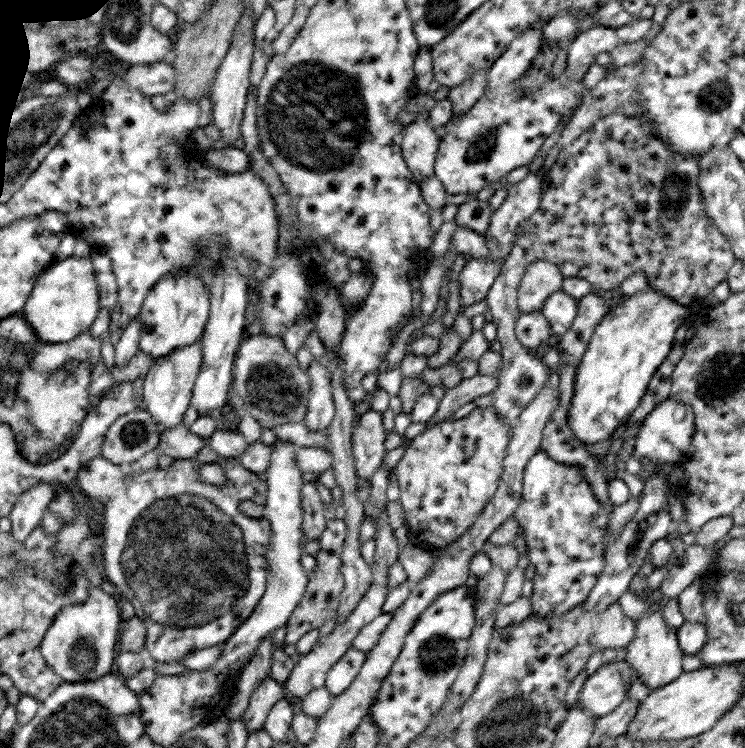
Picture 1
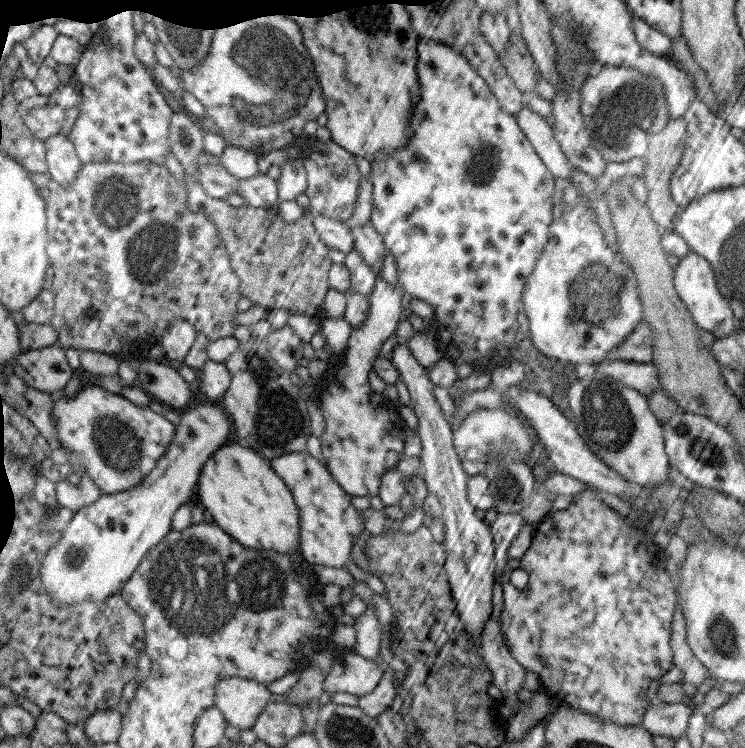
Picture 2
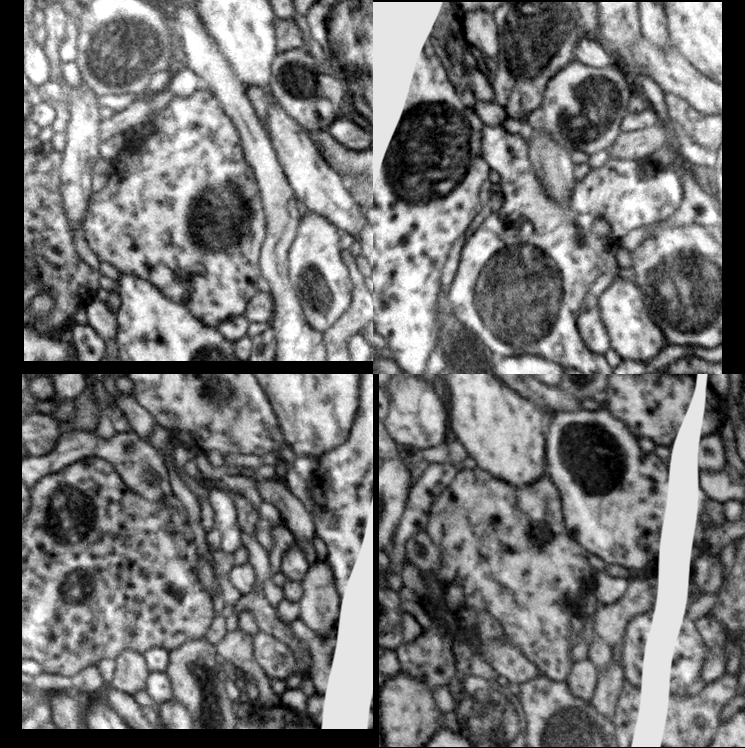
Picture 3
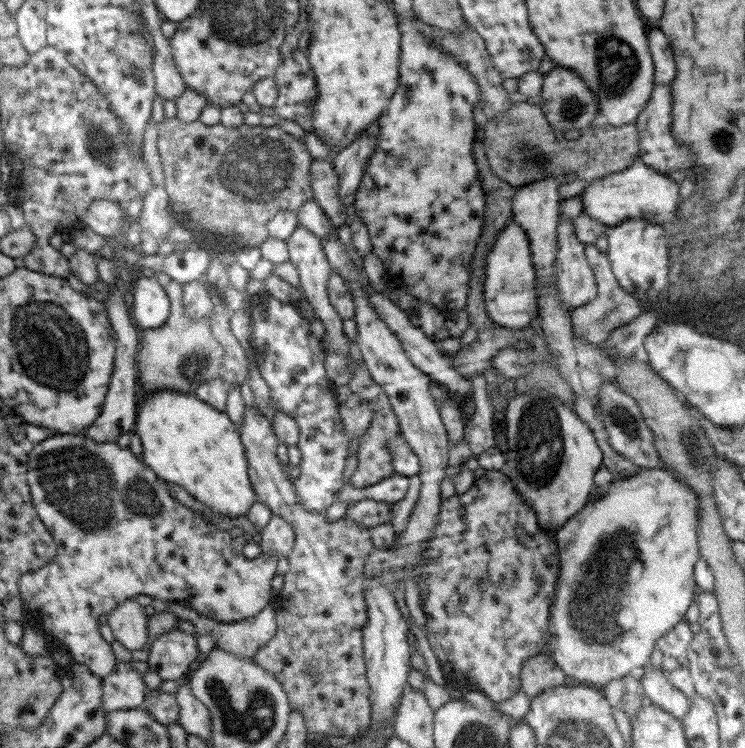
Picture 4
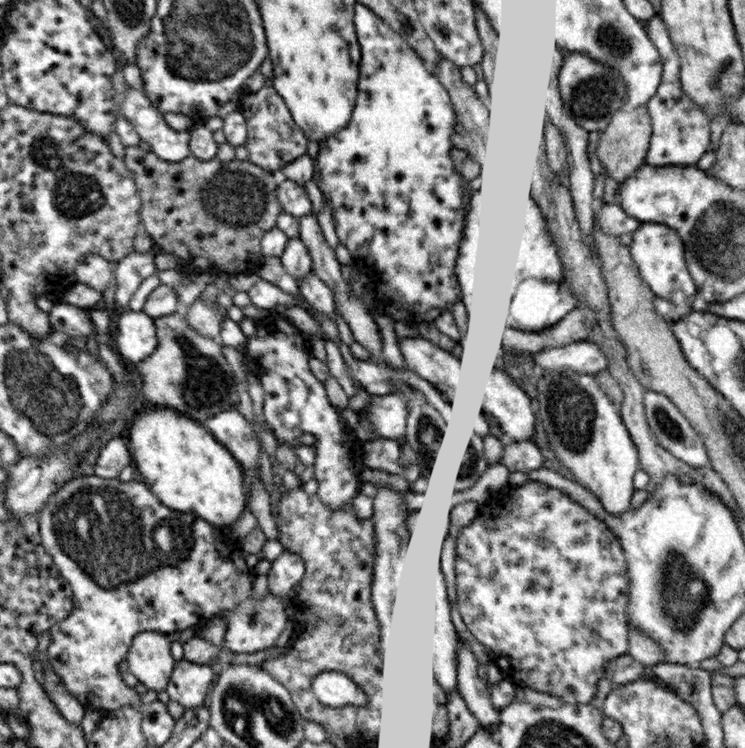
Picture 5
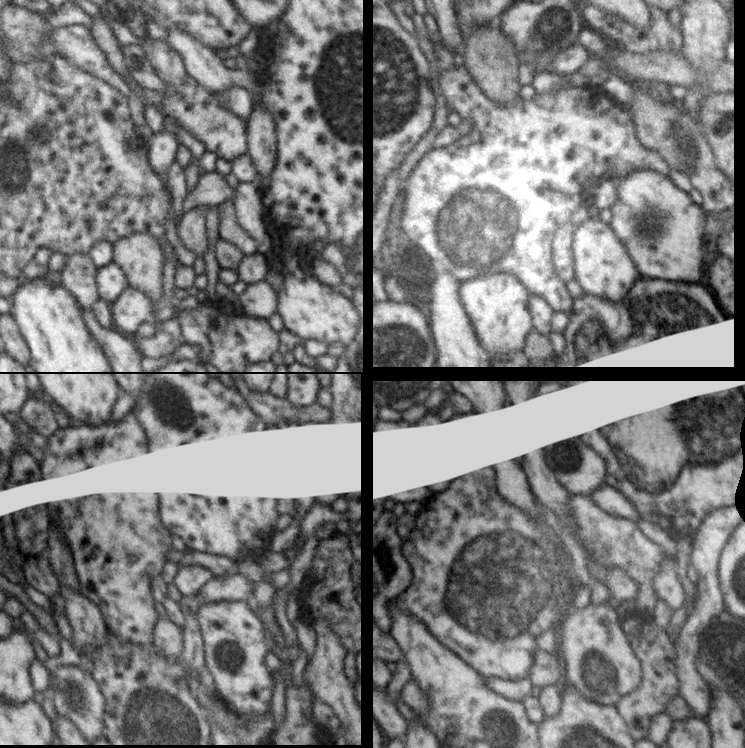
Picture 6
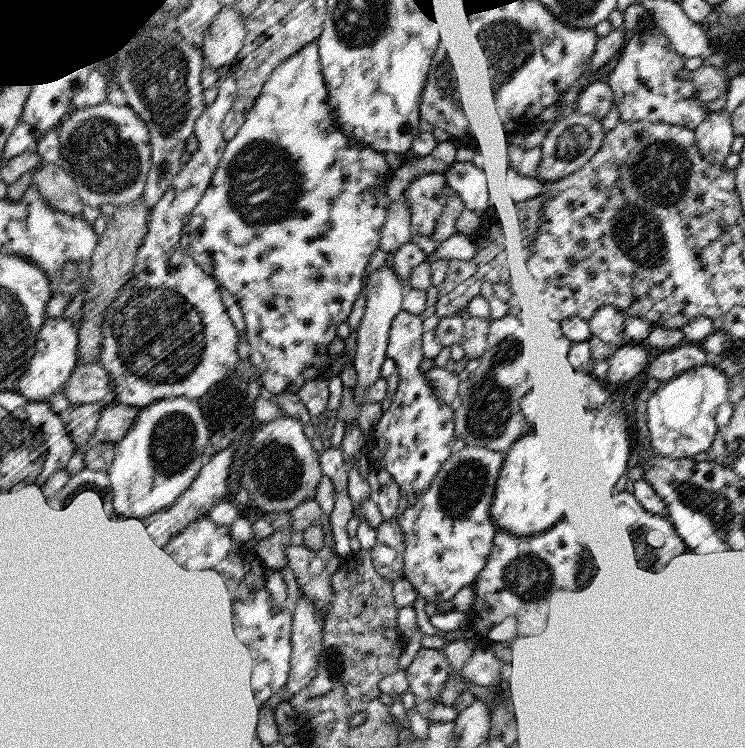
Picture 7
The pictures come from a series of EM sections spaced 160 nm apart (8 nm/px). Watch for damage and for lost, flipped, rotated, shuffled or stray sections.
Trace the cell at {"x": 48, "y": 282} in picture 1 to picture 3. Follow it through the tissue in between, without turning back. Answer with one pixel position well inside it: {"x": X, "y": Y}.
{"x": 633, "y": 335}

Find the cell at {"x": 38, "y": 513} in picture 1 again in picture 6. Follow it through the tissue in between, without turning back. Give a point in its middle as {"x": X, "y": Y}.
{"x": 667, "y": 587}

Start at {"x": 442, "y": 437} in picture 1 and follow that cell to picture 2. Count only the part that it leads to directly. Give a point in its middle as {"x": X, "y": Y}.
{"x": 329, "y": 524}

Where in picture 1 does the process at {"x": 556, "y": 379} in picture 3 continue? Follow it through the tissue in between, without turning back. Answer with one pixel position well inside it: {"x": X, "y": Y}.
{"x": 530, "y": 329}

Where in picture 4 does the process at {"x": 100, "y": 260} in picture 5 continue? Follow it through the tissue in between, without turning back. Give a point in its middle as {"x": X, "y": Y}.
{"x": 104, "y": 217}

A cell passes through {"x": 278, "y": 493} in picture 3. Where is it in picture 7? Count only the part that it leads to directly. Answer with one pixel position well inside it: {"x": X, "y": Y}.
{"x": 395, "y": 233}

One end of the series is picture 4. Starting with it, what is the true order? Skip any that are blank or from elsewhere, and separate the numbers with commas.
4, 5, 2, 7, 3, 6, 1

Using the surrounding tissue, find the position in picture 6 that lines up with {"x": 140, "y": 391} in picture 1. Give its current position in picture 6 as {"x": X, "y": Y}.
{"x": 531, "y": 359}

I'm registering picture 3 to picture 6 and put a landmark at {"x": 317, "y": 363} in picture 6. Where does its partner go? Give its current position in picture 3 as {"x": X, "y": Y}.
{"x": 51, "y": 51}

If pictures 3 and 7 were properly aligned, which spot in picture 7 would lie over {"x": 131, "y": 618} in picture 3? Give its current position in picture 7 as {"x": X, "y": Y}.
{"x": 595, "y": 280}

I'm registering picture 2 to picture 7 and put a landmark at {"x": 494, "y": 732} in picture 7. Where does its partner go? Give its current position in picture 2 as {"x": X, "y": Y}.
{"x": 323, "y": 729}

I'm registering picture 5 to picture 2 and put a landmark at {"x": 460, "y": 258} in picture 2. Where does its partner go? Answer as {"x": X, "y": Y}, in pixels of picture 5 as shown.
{"x": 392, "y": 218}

